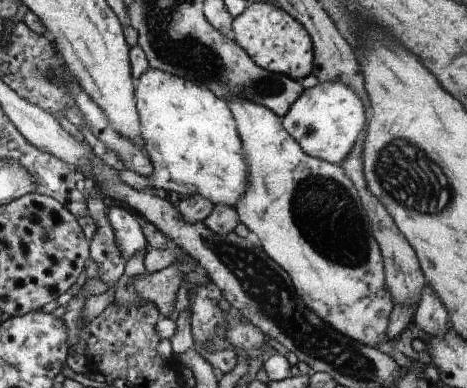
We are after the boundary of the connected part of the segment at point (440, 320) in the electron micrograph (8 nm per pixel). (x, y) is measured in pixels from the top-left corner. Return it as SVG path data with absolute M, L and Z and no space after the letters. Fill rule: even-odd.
M426 283L425 289L427 291L422 292L422 300L419 300L413 323L428 334L441 335L448 328L448 322L450 322L447 308L443 302L440 302L438 294L434 294L430 284Z

